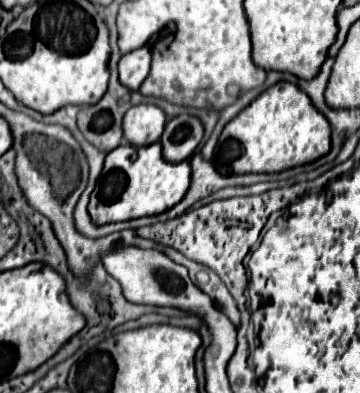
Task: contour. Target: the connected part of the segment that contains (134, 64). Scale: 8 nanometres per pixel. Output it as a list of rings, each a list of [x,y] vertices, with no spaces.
[[[140,47],[136,51],[130,51],[122,55],[118,69],[120,69],[120,83],[126,85],[128,89],[140,89],[144,79],[150,73],[150,63],[152,63],[152,53],[150,47]]]

